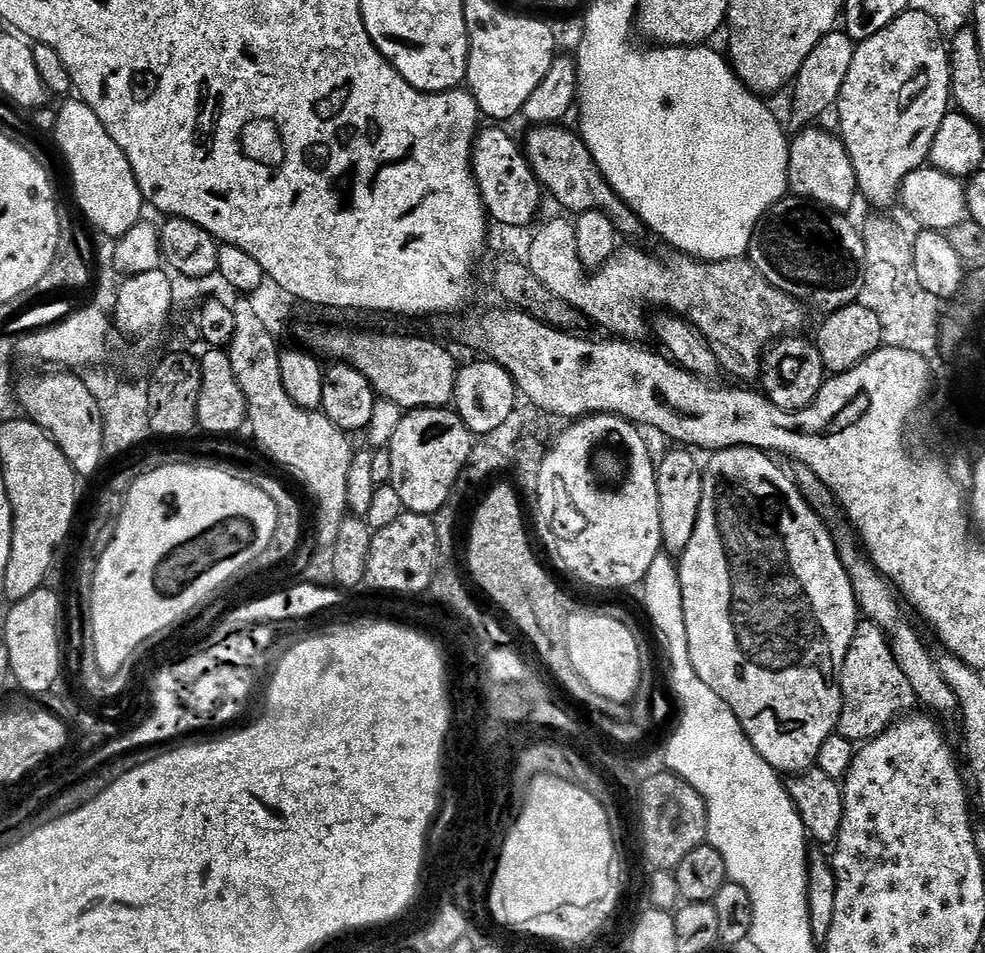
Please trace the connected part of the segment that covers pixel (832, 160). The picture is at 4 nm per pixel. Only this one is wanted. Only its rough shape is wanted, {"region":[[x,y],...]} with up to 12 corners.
{"region":[[818,127],[791,137],[791,195],[844,208],[857,191],[840,138]]}

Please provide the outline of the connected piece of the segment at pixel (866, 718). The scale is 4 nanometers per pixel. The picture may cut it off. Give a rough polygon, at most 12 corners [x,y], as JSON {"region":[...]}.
{"region":[[857,627],[838,672],[838,732],[867,742],[911,709],[887,635]]}

